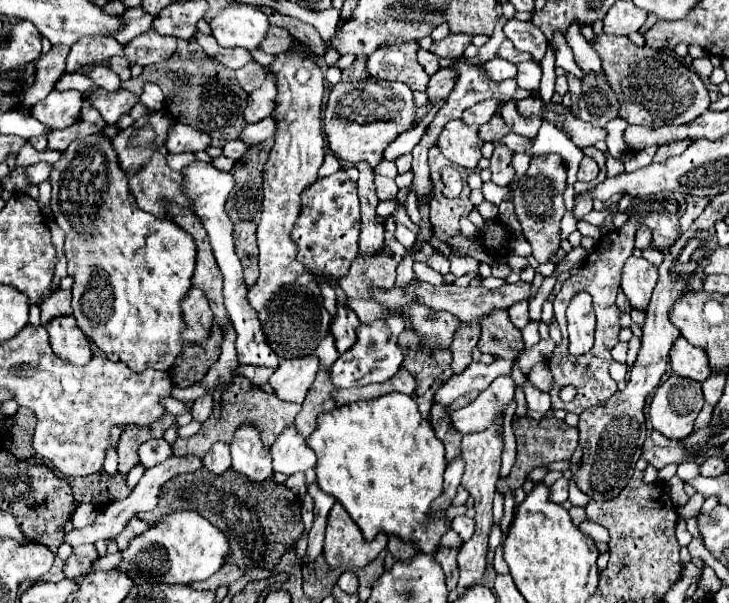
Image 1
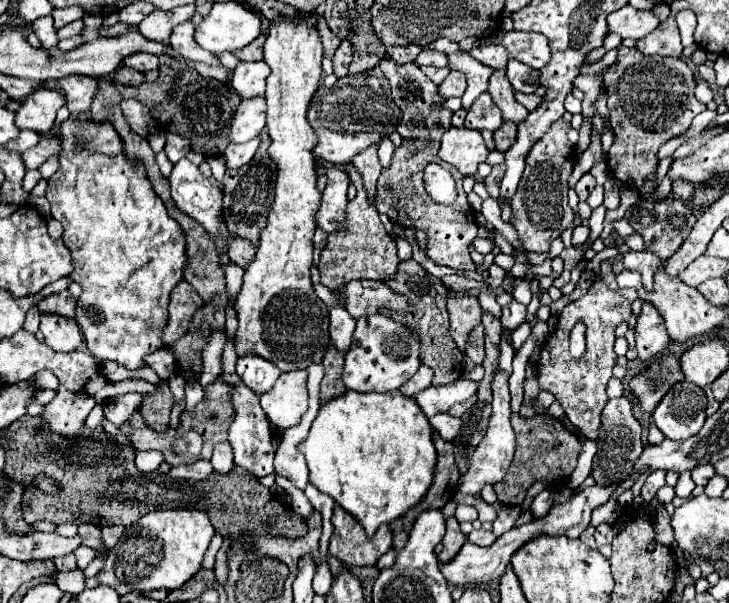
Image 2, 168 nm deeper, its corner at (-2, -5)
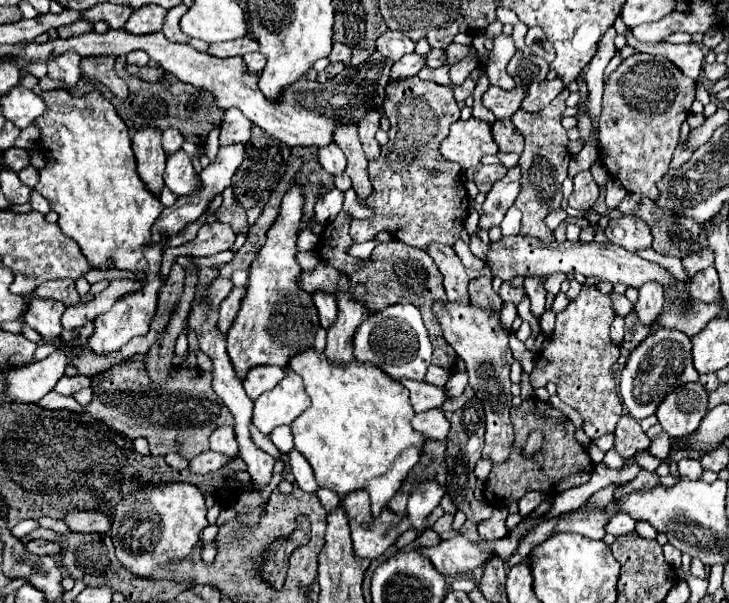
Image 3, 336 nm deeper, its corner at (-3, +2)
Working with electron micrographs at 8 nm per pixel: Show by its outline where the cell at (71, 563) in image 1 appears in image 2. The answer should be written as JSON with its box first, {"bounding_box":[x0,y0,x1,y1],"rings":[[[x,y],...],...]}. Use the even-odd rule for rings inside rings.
{"bounding_box":[54,553,76,571],"rings":[[[72,553],[54,559],[54,563],[56,563],[56,569],[58,571],[74,571],[76,569],[76,557]]]}

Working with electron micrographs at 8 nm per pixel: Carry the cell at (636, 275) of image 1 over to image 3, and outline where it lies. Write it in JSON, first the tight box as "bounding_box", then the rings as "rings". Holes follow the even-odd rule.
{"bounding_box":[605,216,651,250],"rings":[[[621,216],[621,218],[611,218],[605,234],[609,242],[623,246],[625,250],[643,250],[651,248],[651,228],[639,220],[639,216]]]}

